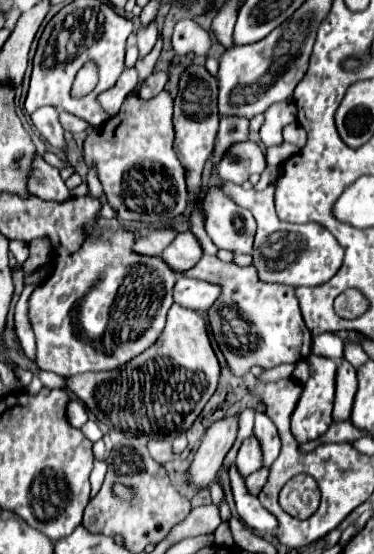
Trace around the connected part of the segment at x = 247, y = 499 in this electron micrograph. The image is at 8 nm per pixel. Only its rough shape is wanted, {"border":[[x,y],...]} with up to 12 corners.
{"border":[[230,464],[236,512],[254,530],[272,532],[276,518],[248,492],[244,476]]}

